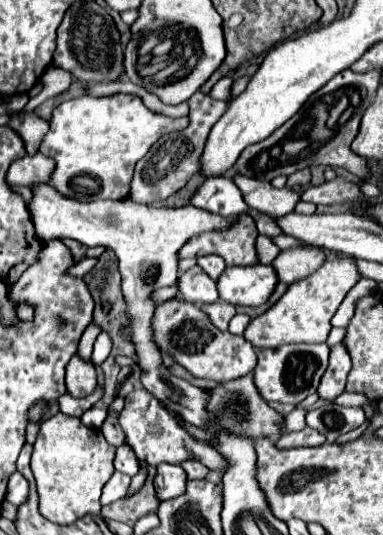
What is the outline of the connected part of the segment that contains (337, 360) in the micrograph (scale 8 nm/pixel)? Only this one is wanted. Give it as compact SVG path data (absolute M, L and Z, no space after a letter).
M337 343L331 347L329 355L329 367L321 379L321 385L317 389L321 399L335 399L339 393L345 391L345 379L351 371L351 357L343 343Z

